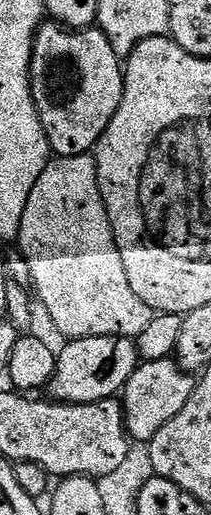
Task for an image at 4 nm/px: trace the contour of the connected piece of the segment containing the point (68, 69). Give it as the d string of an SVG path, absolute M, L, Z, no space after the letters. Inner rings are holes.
M43 22L38 29L32 49L30 88L42 128L50 142L51 152L55 156L89 155L97 148L112 117L116 117L116 109L120 109L120 101L124 97L125 80L123 60L112 49L103 31L97 29L71 31L60 23Z

